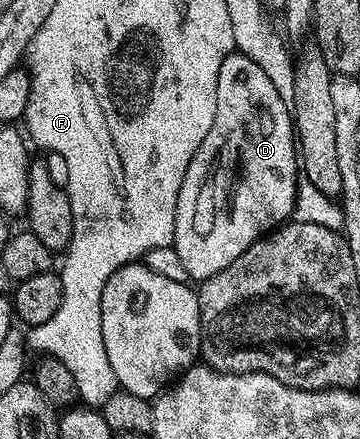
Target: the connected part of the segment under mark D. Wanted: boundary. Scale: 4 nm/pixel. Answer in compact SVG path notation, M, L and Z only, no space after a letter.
M237 51L229 52L227 59L222 63L222 71L218 71L218 95L216 96L216 110L214 111L214 123L210 123L210 131L206 131L206 139L202 139L202 147L190 159L190 167L186 167L186 175L182 179L182 187L178 191L178 207L174 215L174 239L171 246L176 250L178 259L182 259L182 267L186 267L189 278L193 282L203 283L222 267L230 267L242 251L246 251L255 241L285 224L293 216L296 208L296 190L298 188L298 146L296 144L296 131L292 124L290 110L282 103L281 96L269 80L269 76L262 71L262 67L254 63L246 54Z

